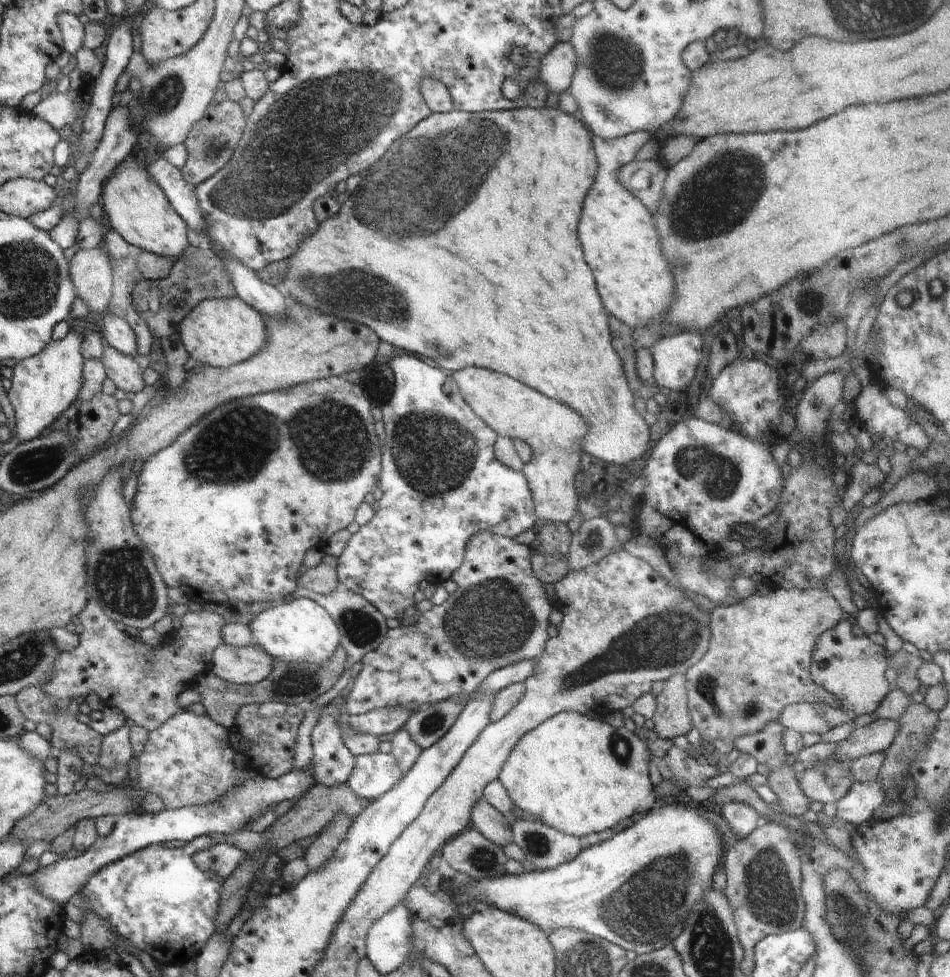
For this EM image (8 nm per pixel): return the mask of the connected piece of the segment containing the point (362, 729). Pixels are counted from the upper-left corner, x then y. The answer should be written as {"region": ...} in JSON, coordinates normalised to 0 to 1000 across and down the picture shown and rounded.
{"region":[[[420,724],[396,726],[382,732],[368,732],[366,739],[373,750],[398,754],[423,746],[433,731],[433,728]]]}

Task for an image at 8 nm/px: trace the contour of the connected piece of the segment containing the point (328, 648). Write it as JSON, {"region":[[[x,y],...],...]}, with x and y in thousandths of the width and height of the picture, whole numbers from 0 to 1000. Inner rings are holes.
{"region":[[[312,612],[300,614],[299,618],[265,631],[261,641],[264,643],[267,657],[288,675],[318,680],[341,681],[358,660],[358,648],[347,627],[327,613]]]}

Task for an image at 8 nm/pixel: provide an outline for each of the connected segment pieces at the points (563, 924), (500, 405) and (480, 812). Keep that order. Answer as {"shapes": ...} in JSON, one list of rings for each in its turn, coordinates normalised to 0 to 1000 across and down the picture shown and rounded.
{"shapes":[[[[720,816],[714,817],[714,819],[705,823],[705,825],[702,824],[694,829],[685,828],[678,837],[672,839],[672,841],[667,842],[665,845],[646,854],[643,858],[640,858],[633,863],[613,869],[604,880],[592,883],[585,888],[572,892],[560,892],[542,897],[531,894],[529,896],[508,900],[498,900],[495,898],[481,900],[481,897],[471,900],[465,899],[464,904],[462,905],[462,910],[457,914],[457,916],[461,917],[461,919],[469,923],[469,925],[474,925],[476,928],[482,927],[482,924],[484,926],[489,926],[488,929],[491,929],[491,926],[496,926],[497,924],[511,924],[512,926],[517,926],[518,928],[522,928],[526,931],[546,938],[552,942],[561,944],[563,947],[568,948],[571,952],[575,952],[575,950],[581,950],[581,952],[611,951],[615,954],[621,955],[622,957],[641,962],[642,964],[654,968],[658,973],[666,972],[672,977],[677,977],[691,971],[696,971],[697,969],[705,967],[706,964],[718,954],[722,939],[727,932],[727,929],[731,927],[731,924],[735,920],[738,920],[738,917],[742,914],[742,911],[745,908],[749,908],[749,897],[752,897],[752,893],[754,893],[757,880],[762,877],[758,876],[758,874],[763,872],[765,868],[765,866],[760,863],[757,851],[755,851],[754,846],[748,841],[735,833],[733,825],[741,826],[741,824],[734,824]]],[[[488,377],[484,381],[476,383],[481,391],[483,401],[495,418],[509,430],[509,432],[521,442],[522,447],[537,447],[556,452],[559,459],[559,470],[551,477],[551,484],[556,492],[563,518],[563,527],[567,534],[596,535],[604,530],[608,521],[607,497],[611,489],[611,465],[617,444],[621,442],[619,432],[602,420],[598,414],[587,411],[583,407],[577,407],[575,403],[556,397],[554,393],[507,377]]],[[[508,817],[499,825],[495,845],[503,849],[509,858],[527,866],[539,862],[539,851],[534,837]]]]}

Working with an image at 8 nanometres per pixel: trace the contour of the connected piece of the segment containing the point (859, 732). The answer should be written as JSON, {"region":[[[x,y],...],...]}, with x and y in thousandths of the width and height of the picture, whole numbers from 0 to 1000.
{"region":[[[924,735],[918,741],[899,746],[893,755],[880,760],[880,766],[876,768],[876,772],[872,771],[868,776],[856,780],[846,780],[847,788],[864,785],[874,782],[874,780],[899,781],[907,774],[916,774],[916,772],[922,770],[933,770],[947,748],[946,736]]]}

